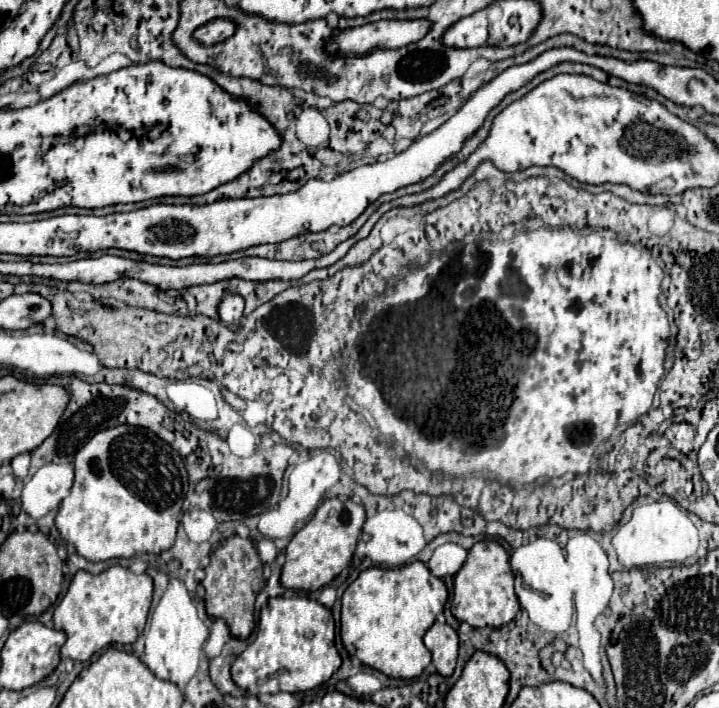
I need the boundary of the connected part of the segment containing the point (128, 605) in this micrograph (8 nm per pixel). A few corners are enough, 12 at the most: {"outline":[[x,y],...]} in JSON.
{"outline":[[78,571],[54,611],[84,663],[144,629],[152,577]]}

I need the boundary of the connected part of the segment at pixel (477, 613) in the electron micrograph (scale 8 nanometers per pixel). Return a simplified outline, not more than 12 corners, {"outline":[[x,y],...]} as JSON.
{"outline":[[478,541],[454,577],[452,615],[502,627],[520,611],[506,549]]}

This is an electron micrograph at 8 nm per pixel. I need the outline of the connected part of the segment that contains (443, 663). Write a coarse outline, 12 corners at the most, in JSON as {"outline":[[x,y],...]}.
{"outline":[[434,623],[424,635],[432,663],[450,677],[458,657],[458,633]]}

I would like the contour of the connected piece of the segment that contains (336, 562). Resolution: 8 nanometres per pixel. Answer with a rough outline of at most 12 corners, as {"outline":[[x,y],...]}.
{"outline":[[326,499],[292,537],[280,583],[316,591],[352,561],[366,511]]}

